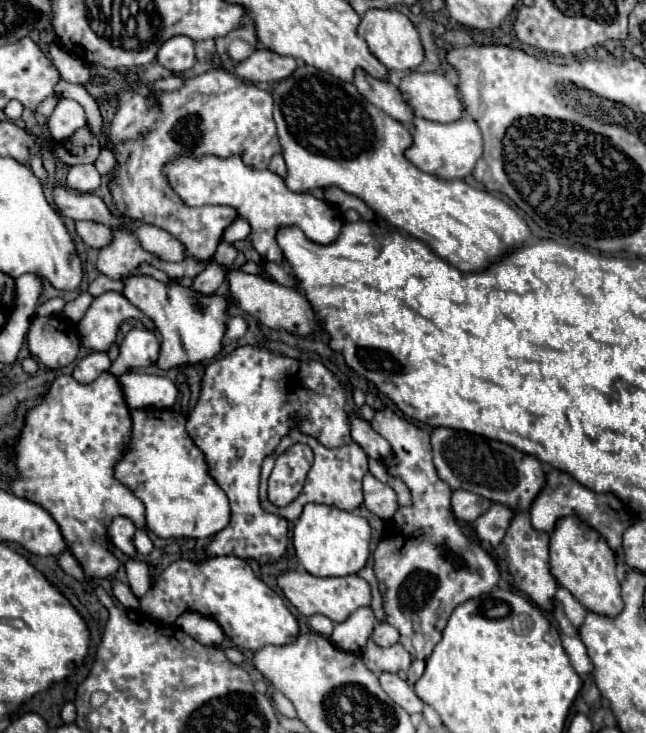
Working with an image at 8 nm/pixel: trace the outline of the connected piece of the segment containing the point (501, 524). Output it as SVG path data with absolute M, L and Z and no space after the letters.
M493 504L485 514L481 514L475 522L471 522L471 532L491 546L497 546L503 540L503 534L511 522L513 512L507 506Z

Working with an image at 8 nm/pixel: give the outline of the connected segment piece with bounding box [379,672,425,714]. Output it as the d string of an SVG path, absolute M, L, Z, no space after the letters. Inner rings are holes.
M379 672L379 684L383 686L385 694L397 702L403 710L407 710L409 714L417 714L423 710L423 702L415 696L413 688L403 680L399 678L397 674L391 674L391 672Z

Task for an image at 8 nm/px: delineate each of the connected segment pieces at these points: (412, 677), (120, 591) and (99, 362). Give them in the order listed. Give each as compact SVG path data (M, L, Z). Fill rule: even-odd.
M413 660L413 664L411 664L411 668L409 668L409 672L407 672L407 682L413 686L419 678L421 678L421 674L423 674L423 670L425 670L425 662L423 660Z
M113 582L113 594L125 608L133 608L133 610L139 608L139 596L135 596L127 584Z
M93 352L89 356L85 356L73 370L73 378L79 382L79 384L89 384L93 382L101 372L109 370L111 362L109 362L109 356L105 352Z

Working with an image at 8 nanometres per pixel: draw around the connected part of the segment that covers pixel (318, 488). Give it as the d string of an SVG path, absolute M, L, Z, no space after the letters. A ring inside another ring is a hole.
M295 428L295 430L291 430L289 436L285 436L285 438L281 440L281 444L277 446L277 450L275 450L271 456L267 456L265 462L263 462L261 466L259 483L261 504L263 504L263 508L265 508L267 512L273 512L273 514L285 516L285 518L291 520L291 522L299 518L299 514L303 512L303 506L309 504L309 502L315 502L315 504L327 504L327 506L335 506L335 508L341 508L341 510L349 510L349 512L353 512L353 510L357 510L357 508L363 504L363 486L361 486L361 482L363 482L363 478L365 478L367 472L369 472L369 468L367 468L367 454L363 452L363 448L361 448L357 442L351 442L351 444L345 444L345 446L341 446L341 448L329 450L329 448L325 448L323 444L319 444L315 438L311 438L311 436L303 436L303 434ZM297 442L305 442L305 444L311 446L311 450L313 450L313 454L315 454L315 462L313 462L313 466L311 466L311 470L309 470L309 474L307 474L307 480L305 480L305 488L303 488L303 492L301 492L301 494L299 494L289 506L285 506L285 508L277 508L277 506L273 506L273 504L269 502L269 498L267 498L268 478L273 470L275 458L279 456L279 450L287 450L289 446L293 446L293 444L297 444Z

